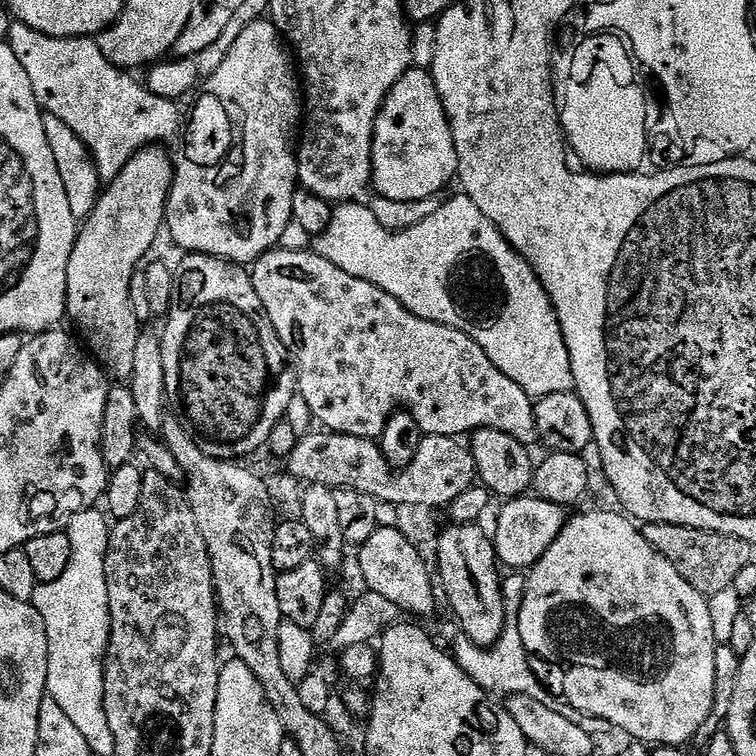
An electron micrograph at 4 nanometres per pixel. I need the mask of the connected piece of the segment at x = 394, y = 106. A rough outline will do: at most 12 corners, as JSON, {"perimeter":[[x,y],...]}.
{"perimeter":[[431,71],[390,90],[372,184],[394,202],[457,179],[452,125]]}

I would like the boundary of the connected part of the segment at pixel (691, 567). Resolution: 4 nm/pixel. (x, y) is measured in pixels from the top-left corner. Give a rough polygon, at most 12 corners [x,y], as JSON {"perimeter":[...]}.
{"perimeter":[[644,524],[646,542],[709,598],[736,584],[753,545]]}

